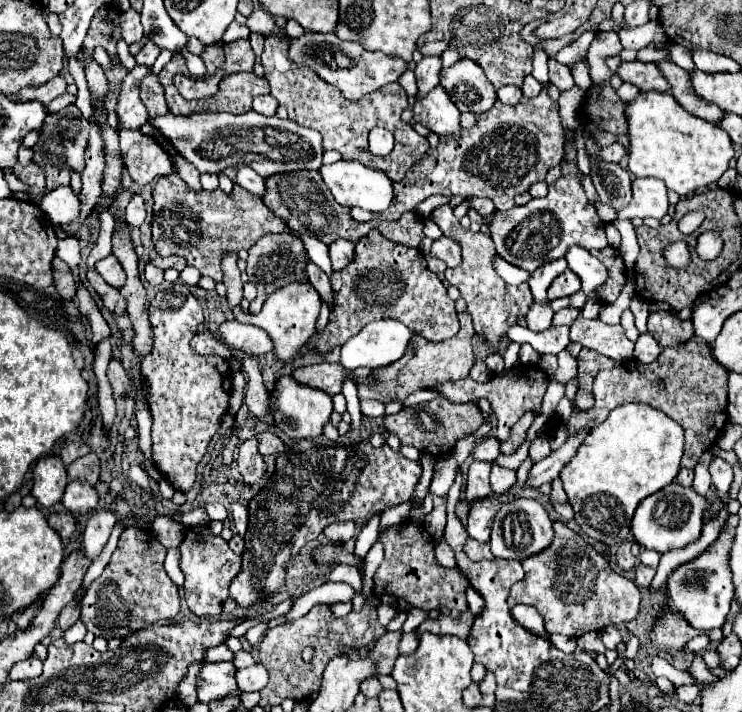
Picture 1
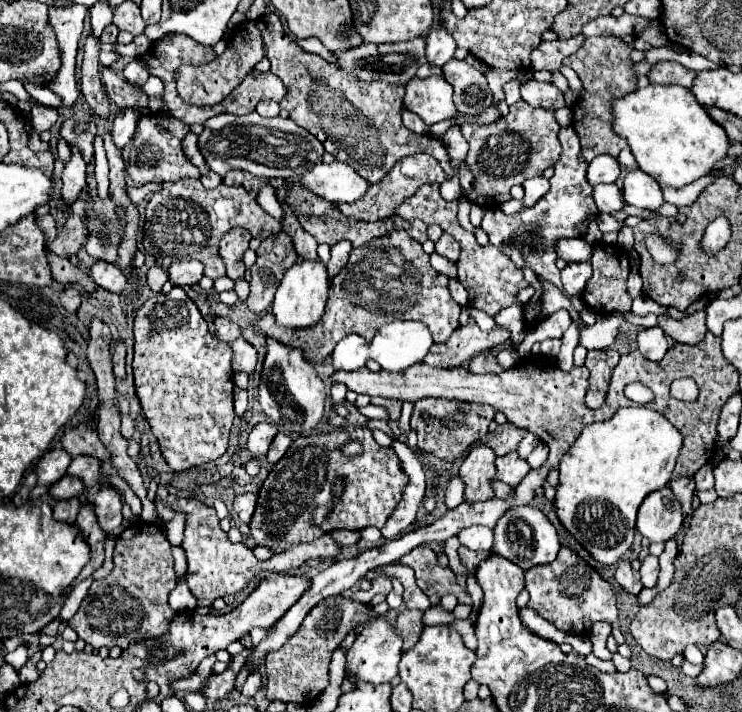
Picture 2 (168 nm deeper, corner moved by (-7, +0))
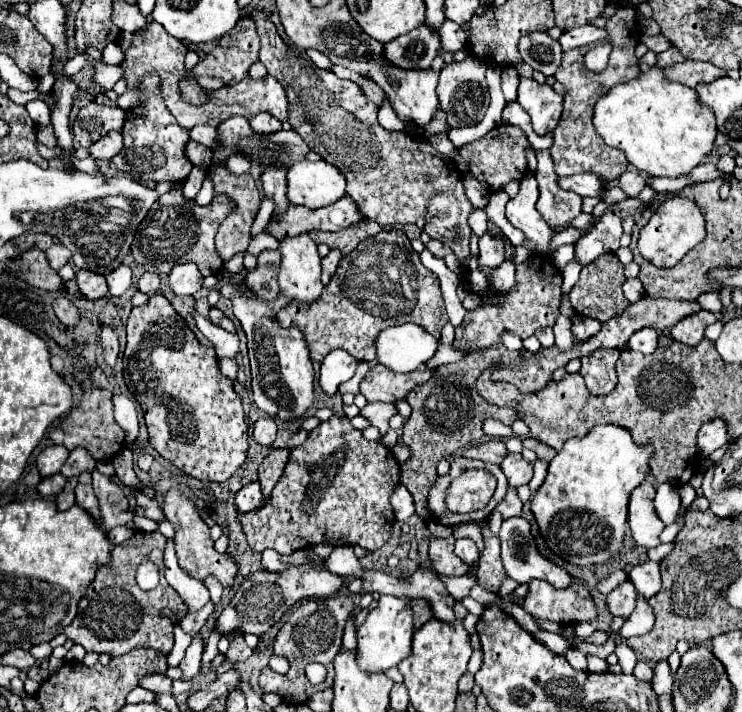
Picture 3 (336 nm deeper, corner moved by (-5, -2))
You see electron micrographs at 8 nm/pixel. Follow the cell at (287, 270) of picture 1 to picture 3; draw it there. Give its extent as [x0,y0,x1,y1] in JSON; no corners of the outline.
[245,250,281,302]

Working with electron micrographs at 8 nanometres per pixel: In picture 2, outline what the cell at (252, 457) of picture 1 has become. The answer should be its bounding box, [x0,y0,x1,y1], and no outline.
[247,422,277,456]

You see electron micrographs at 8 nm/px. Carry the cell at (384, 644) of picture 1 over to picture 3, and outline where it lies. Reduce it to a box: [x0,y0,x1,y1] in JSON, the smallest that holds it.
[411,600,431,630]

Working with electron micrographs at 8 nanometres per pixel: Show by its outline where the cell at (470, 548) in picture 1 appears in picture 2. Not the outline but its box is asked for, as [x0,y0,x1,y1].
[459,546,489,572]

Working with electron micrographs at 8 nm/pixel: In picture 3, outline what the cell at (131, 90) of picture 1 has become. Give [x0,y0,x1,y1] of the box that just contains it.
[89,132,123,160]

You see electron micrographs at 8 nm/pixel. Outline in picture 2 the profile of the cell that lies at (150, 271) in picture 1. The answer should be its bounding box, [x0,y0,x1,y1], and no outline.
[147,266,167,292]

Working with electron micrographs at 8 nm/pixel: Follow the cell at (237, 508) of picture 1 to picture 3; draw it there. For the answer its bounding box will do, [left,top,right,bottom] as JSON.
[235,482,263,514]

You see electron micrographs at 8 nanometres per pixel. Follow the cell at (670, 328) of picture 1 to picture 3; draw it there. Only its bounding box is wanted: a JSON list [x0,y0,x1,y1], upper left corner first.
[671,312,717,346]

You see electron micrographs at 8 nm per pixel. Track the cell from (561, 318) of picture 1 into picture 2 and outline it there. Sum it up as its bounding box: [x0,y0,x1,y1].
[517,310,571,356]

